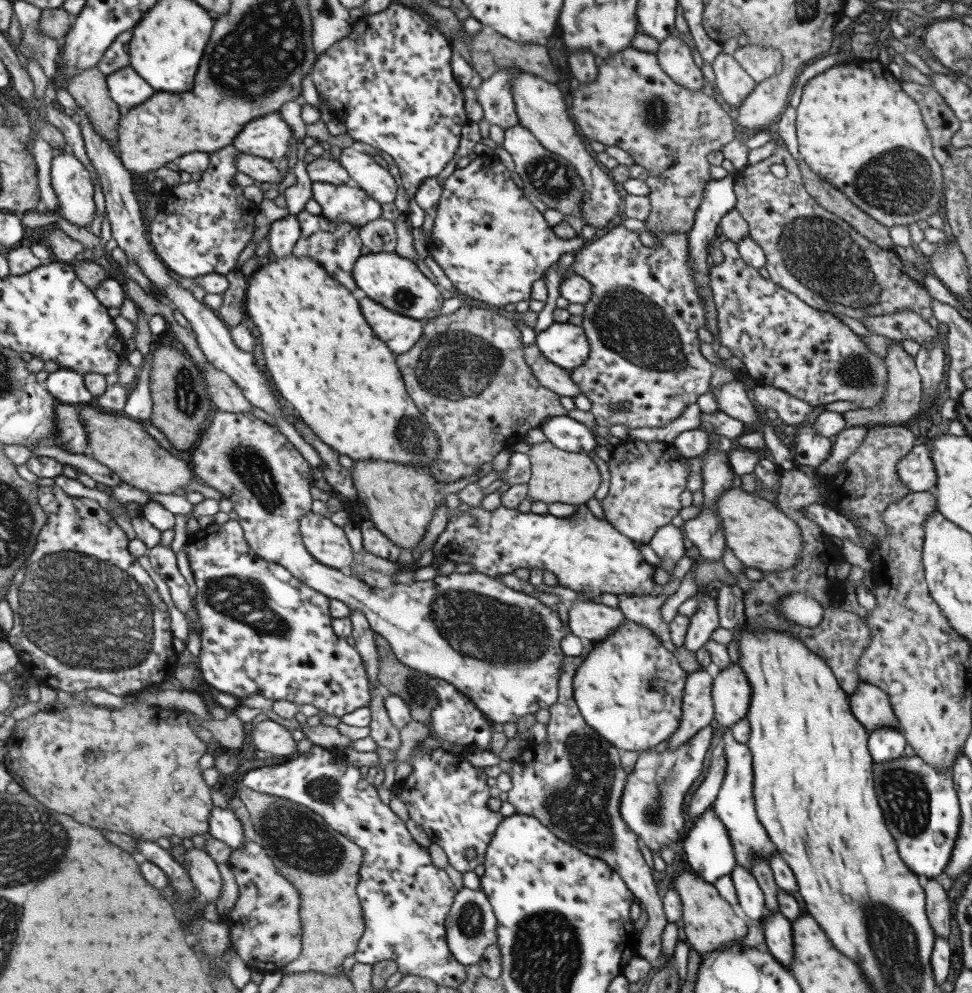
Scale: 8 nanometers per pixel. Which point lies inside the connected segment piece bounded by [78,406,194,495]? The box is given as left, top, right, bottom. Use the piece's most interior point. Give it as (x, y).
(121, 444)

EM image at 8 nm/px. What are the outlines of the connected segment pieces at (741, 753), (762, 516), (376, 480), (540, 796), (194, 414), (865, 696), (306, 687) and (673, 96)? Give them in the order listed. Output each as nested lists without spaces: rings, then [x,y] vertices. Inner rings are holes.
[[[729,727],[723,730],[721,745],[726,760],[726,767],[719,792],[709,808],[727,829],[736,864],[745,867],[750,872],[751,858],[765,858],[768,860],[773,854],[777,854],[777,850],[768,839],[765,829],[759,824],[754,811],[752,754],[749,748],[745,744],[735,742]]]
[[[731,487],[716,498],[714,512],[722,521],[726,546],[743,566],[757,568],[765,574],[786,570],[797,562],[798,552],[802,550],[799,527],[773,503]]]
[[[353,460],[350,469],[353,486],[357,496],[366,508],[373,526],[384,534],[395,546],[411,552],[424,536],[433,511],[447,494],[458,492],[467,484],[477,482],[491,471],[491,462],[479,466],[478,473],[473,472],[452,483],[438,483],[427,471],[414,464],[387,462],[386,460]]]
[[[593,641],[584,642],[583,646],[583,652],[579,656],[563,656],[558,678],[557,700],[547,708],[549,721],[546,724],[546,737],[542,743],[535,744],[533,748],[533,760],[529,762],[531,770],[509,770],[512,785],[506,792],[506,801],[513,806],[515,814],[534,816],[553,836],[563,842],[568,842],[577,850],[581,850],[581,853],[597,861],[603,861],[621,877],[629,892],[634,896],[635,903],[645,910],[648,916],[647,923],[638,936],[636,952],[639,957],[646,958],[646,961],[656,970],[663,964],[660,961],[662,954],[659,936],[667,923],[663,914],[661,894],[657,893],[651,877],[651,869],[645,864],[637,847],[638,836],[629,830],[619,814],[619,801],[626,781],[626,773],[619,766],[619,752],[610,742],[601,738],[585,724],[572,695],[572,680],[575,671],[585,657],[584,652],[591,651]]]
[[[163,344],[152,352],[148,391],[152,400],[152,411],[148,418],[150,423],[158,428],[177,450],[193,449],[200,432],[207,426],[215,410],[206,391],[201,368],[173,344]]]
[[[859,681],[856,689],[848,695],[851,715],[870,733],[879,727],[899,730],[887,695],[876,686]]]
[[[229,519],[222,524],[211,524],[204,528],[199,528],[188,537],[184,544],[184,553],[187,555],[188,565],[193,574],[193,581],[197,587],[195,597],[192,597],[194,610],[197,612],[197,618],[201,623],[201,632],[199,632],[199,640],[201,641],[201,652],[194,658],[195,667],[198,669],[199,677],[205,681],[205,684],[225,692],[231,696],[241,700],[250,694],[257,694],[268,698],[269,700],[287,700],[296,704],[298,708],[302,704],[312,704],[319,710],[322,715],[329,715],[340,718],[345,714],[350,714],[353,710],[366,707],[370,699],[368,680],[362,661],[360,660],[355,648],[349,646],[344,638],[335,636],[331,628],[331,618],[329,613],[329,598],[323,594],[317,593],[315,590],[309,589],[304,583],[295,579],[288,570],[281,565],[272,563],[258,557],[245,542],[242,535],[242,528],[237,520]]]
[[[631,46],[621,49],[619,52],[608,56],[608,59],[601,61],[596,65],[596,75],[592,81],[579,84],[577,90],[573,94],[571,100],[571,116],[573,117],[574,124],[577,124],[580,134],[590,141],[596,141],[608,146],[616,146],[627,152],[633,163],[639,165],[647,171],[647,178],[645,178],[645,184],[649,187],[649,199],[651,208],[648,217],[645,220],[645,226],[651,228],[651,230],[685,230],[688,232],[692,227],[694,221],[694,214],[699,206],[703,189],[710,179],[709,164],[706,157],[708,152],[719,151],[725,144],[729,144],[731,140],[738,135],[733,127],[733,120],[728,114],[728,109],[720,103],[718,99],[714,97],[705,96],[701,91],[692,91],[676,82],[673,82],[664,72],[661,70],[659,64],[656,61],[656,54],[650,52],[641,52]]]

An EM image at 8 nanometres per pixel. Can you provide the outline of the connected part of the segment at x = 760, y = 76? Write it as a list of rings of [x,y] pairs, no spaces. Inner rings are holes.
[[[746,43],[737,47],[732,55],[756,84],[773,76],[780,68],[781,53],[769,45]]]

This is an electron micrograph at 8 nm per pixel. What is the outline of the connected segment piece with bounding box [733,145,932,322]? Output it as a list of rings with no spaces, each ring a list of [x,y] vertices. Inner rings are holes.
[[[775,146],[773,154],[765,160],[736,170],[733,178],[733,192],[736,198],[734,208],[746,222],[749,237],[764,252],[764,267],[771,282],[788,290],[800,298],[807,306],[828,313],[841,313],[849,318],[861,320],[863,317],[890,315],[899,309],[916,312],[923,320],[931,314],[930,296],[924,286],[916,284],[907,276],[901,260],[893,250],[883,250],[868,242],[844,220],[821,208],[805,192],[801,184],[801,173],[796,161],[783,146]],[[772,164],[784,166],[786,176],[775,178],[769,167]]]

